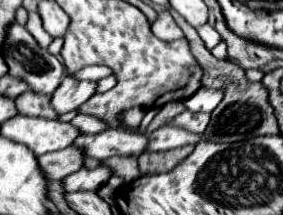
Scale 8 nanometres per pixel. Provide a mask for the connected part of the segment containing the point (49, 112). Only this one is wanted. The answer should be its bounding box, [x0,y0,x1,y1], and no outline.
[16,90,58,120]

